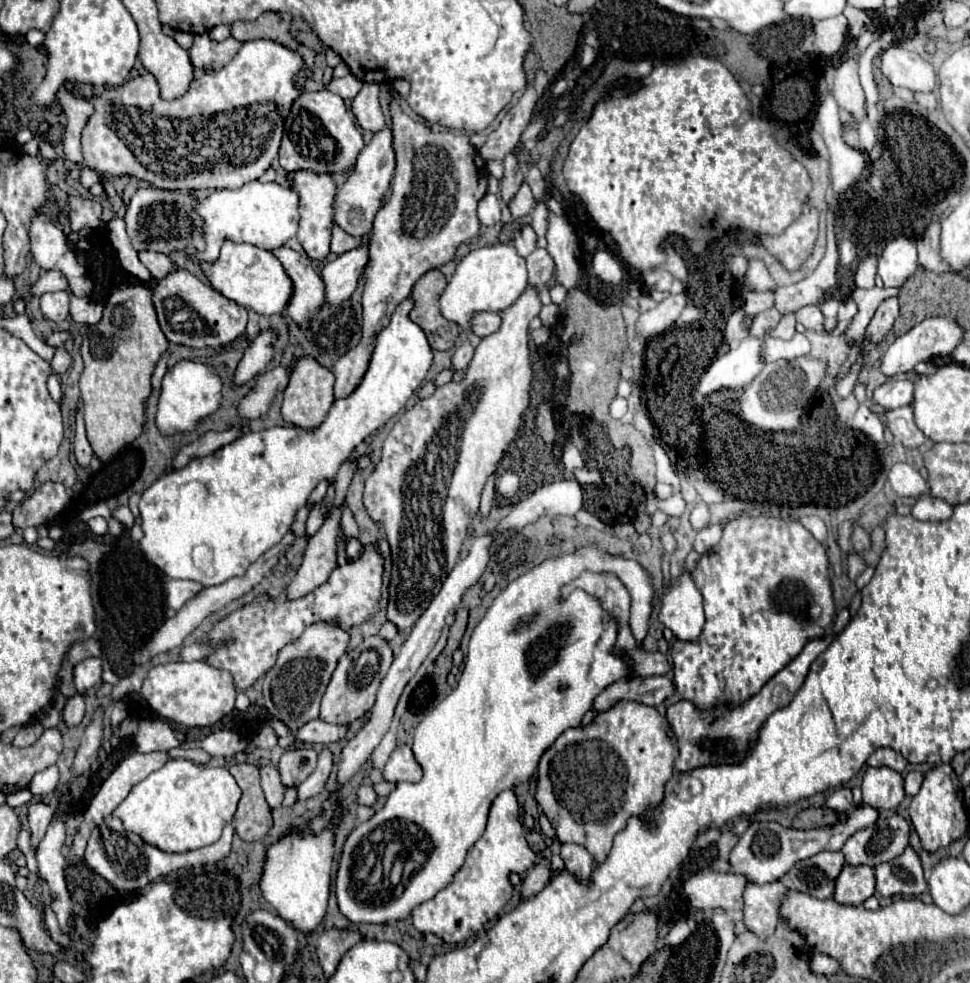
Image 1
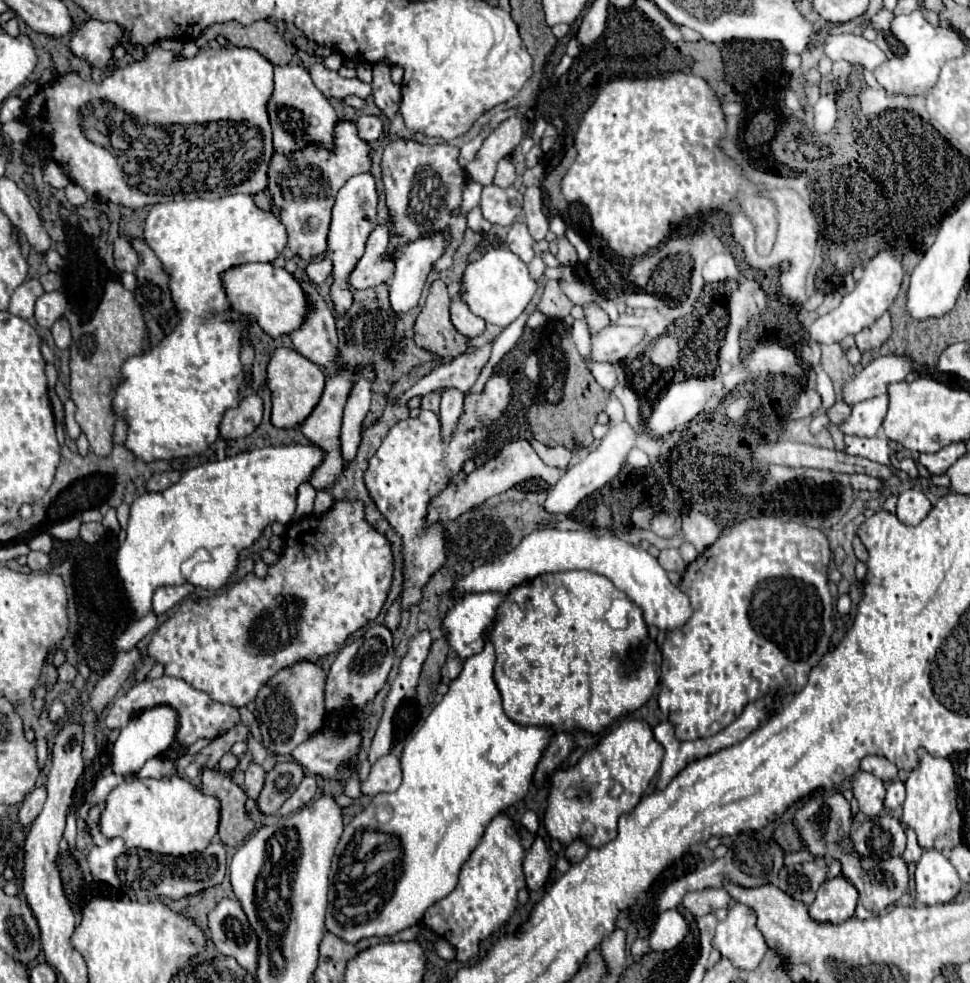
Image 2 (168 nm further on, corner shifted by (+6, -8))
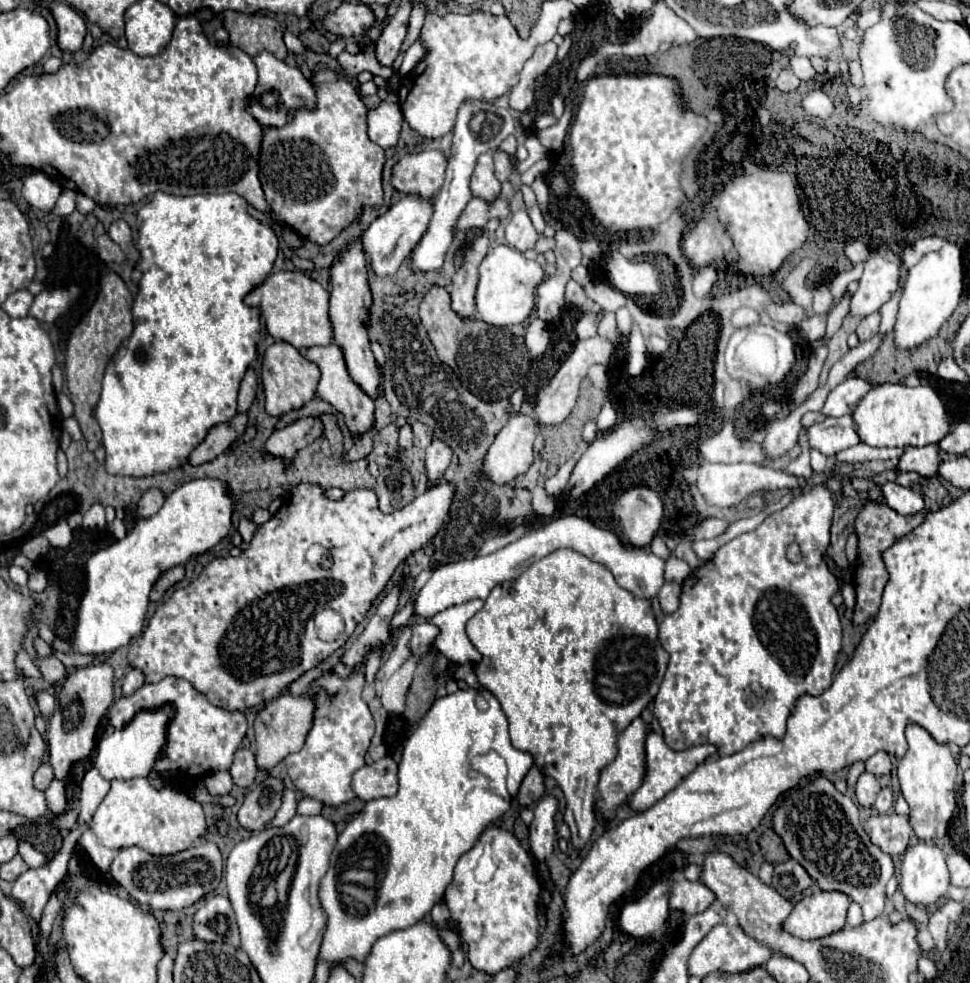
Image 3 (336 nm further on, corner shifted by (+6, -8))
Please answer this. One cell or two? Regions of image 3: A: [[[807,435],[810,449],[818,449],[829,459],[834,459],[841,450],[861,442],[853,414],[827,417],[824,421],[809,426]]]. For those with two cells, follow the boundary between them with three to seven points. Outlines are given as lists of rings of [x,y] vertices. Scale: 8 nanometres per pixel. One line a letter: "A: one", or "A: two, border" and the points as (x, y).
A: one

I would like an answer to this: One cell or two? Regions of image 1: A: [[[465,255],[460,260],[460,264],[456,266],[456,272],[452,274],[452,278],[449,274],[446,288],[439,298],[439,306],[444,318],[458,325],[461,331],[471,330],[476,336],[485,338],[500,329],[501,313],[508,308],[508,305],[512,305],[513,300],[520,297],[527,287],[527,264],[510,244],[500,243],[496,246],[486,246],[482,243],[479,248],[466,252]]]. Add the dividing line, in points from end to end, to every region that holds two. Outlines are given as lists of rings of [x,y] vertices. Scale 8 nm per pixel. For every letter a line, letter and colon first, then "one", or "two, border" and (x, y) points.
A: two, border (500, 313), (480, 311), (471, 320), (470, 329)

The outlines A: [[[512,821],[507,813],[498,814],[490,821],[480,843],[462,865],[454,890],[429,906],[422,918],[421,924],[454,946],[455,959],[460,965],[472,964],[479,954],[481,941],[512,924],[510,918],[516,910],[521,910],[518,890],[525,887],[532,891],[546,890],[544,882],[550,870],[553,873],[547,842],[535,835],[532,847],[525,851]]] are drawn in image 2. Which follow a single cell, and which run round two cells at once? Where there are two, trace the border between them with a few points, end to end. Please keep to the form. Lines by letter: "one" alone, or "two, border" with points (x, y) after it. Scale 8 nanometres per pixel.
A: two, border (525, 851), (522, 861), (522, 873), (527, 886)

